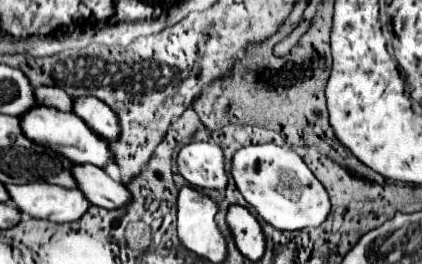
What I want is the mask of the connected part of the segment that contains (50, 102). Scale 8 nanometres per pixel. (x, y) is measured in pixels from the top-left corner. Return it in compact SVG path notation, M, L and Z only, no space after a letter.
M36 87L36 103L56 107L60 111L72 111L72 97L60 87Z

